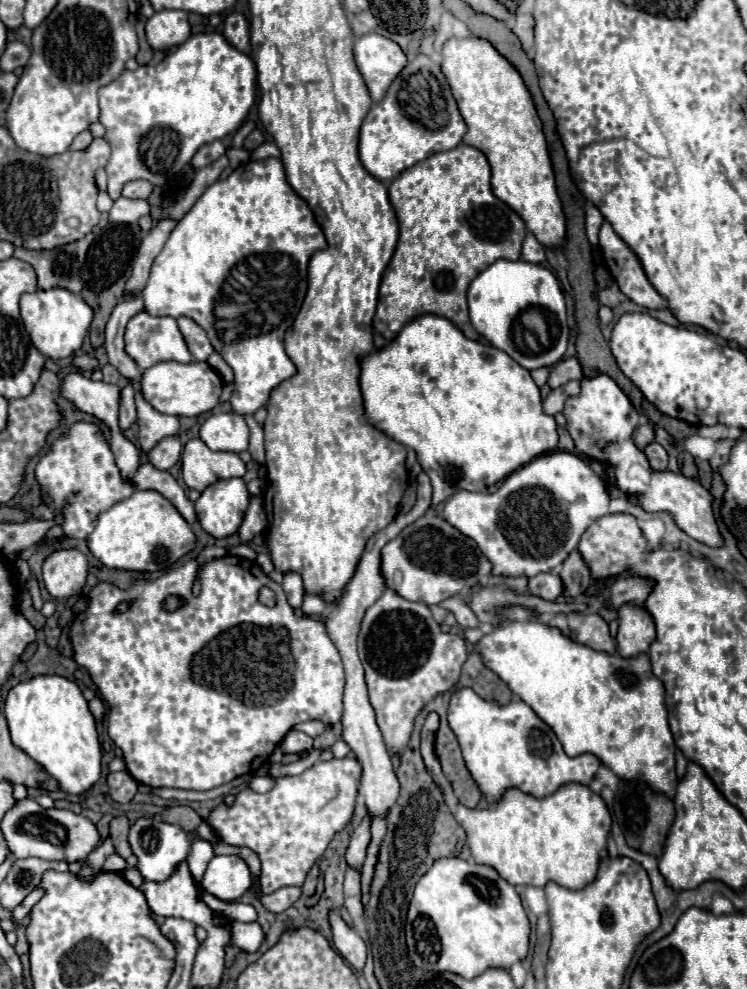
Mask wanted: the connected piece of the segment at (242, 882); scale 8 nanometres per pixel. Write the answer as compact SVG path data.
M220 855L208 863L202 887L222 901L236 901L252 887L252 873L240 857Z

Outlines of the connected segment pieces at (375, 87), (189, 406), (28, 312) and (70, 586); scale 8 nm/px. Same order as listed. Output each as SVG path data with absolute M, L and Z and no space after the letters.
M368 33L354 43L354 59L374 103L386 95L392 79L406 65L400 45L378 33Z
M164 361L142 373L142 395L160 413L166 415L186 415L198 417L220 405L220 395L224 389L222 377L208 363L176 363Z
M60 287L48 291L24 293L20 299L20 313L34 347L50 359L64 359L74 355L82 347L82 341L94 319L92 307L88 307L82 297Z
M78 549L54 551L44 559L42 579L52 597L76 601L86 587L88 557Z

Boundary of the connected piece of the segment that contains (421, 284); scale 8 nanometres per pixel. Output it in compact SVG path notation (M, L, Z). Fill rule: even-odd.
M458 145L450 151L436 153L402 171L390 183L388 195L400 223L400 237L396 251L382 275L374 329L384 339L392 341L396 333L404 327L404 323L412 321L418 315L434 313L452 319L452 323L456 323L456 327L460 327L460 331L464 331L468 339L480 341L480 335L468 319L468 285L480 271L490 267L494 261L516 261L520 257L520 245L526 235L526 225L518 217L518 213L514 213L504 201L500 201L490 189L490 165L486 155L470 145Z

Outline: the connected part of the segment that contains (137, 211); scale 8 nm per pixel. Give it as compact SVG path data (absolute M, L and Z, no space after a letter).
M120 197L114 201L114 207L108 215L112 223L136 223L140 217L150 215L150 205L146 199Z

